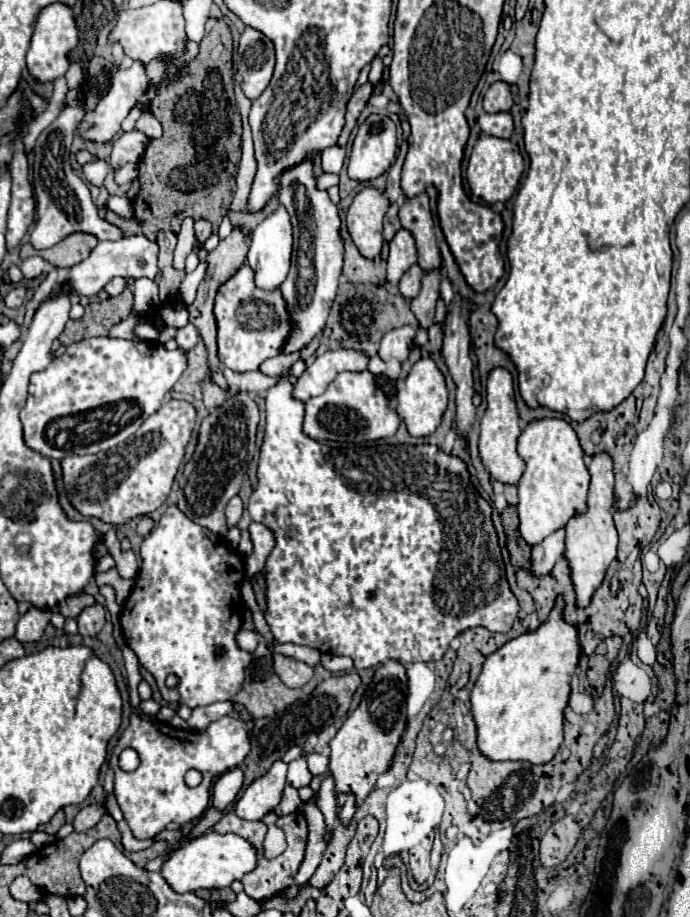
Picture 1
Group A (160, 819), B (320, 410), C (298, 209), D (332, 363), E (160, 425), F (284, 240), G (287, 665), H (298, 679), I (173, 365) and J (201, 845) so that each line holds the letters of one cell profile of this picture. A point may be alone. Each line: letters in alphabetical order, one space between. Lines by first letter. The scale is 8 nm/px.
A
B
C
D
E
F
G H
I
J

